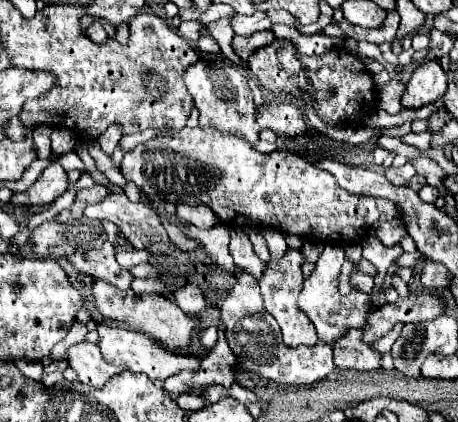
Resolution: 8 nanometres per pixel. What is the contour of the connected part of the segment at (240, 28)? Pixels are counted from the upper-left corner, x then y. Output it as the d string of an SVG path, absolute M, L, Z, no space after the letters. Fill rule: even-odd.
M260 12L260 14L252 14L252 16L236 16L234 22L232 22L232 28L236 34L242 34L242 36L250 36L258 30L270 30L272 28L272 22L270 18L266 16L266 12Z

